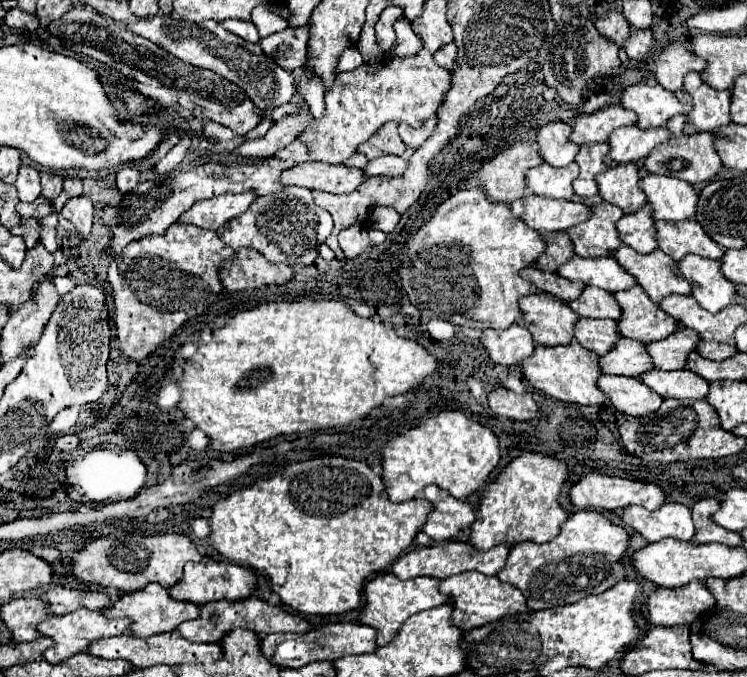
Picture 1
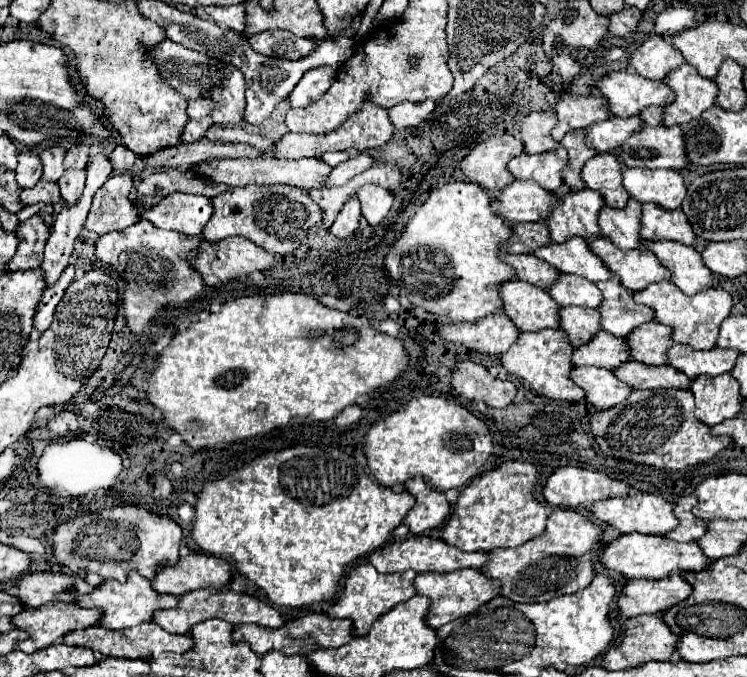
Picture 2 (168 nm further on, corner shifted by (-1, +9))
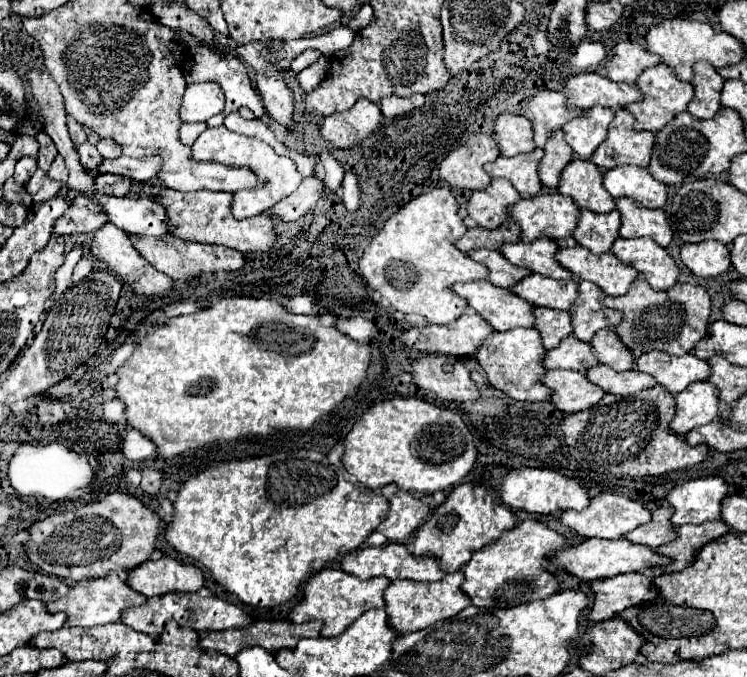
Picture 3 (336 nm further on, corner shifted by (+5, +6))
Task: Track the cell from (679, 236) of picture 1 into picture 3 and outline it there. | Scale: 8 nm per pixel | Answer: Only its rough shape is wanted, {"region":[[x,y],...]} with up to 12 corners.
{"region":[[619,197],[619,237],[651,237],[661,247],[673,233],[661,209]]}

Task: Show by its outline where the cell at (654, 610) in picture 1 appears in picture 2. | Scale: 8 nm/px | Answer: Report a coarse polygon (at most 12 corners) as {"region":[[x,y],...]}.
{"region":[[681,574],[631,580],[619,616],[661,616],[687,600],[693,586]]}

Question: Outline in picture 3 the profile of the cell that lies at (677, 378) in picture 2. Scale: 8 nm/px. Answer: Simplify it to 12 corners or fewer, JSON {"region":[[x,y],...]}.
{"region":[[589,367],[585,377],[613,395],[633,395],[653,387],[641,371],[617,373]]}

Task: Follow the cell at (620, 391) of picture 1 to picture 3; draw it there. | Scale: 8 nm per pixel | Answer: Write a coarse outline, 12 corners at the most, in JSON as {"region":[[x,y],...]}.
{"region":[[551,369],[541,383],[563,413],[589,409],[603,397],[585,375]]}

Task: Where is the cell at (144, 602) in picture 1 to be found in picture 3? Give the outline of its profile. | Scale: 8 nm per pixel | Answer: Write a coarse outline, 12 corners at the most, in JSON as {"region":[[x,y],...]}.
{"region":[[109,571],[77,581],[67,595],[47,603],[67,625],[95,627],[121,619],[125,607],[143,605]]}

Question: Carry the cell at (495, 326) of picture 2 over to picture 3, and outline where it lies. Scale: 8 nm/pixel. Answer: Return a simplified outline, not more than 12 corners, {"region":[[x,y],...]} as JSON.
{"region":[[467,309],[449,325],[411,327],[401,341],[423,353],[471,357],[493,333]]}

